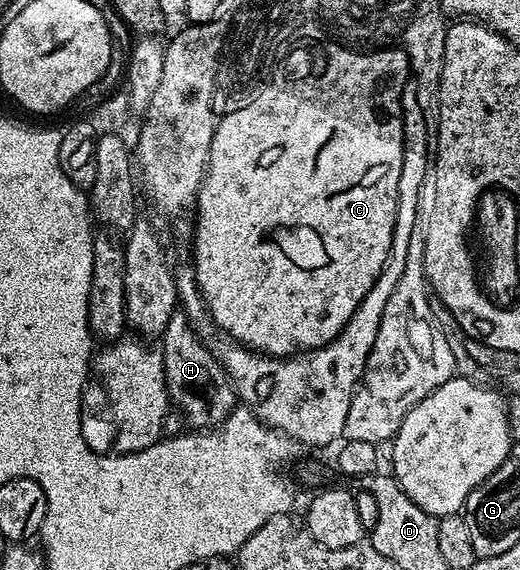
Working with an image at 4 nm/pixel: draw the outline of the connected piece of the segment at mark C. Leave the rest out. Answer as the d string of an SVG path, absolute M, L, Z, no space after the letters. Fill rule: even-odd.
M377 47L372 51L358 51L351 48L347 53L325 53L321 57L312 58L311 64L297 65L295 71L287 71L286 77L277 77L275 83L269 91L264 92L260 100L254 105L249 105L248 109L239 107L223 118L217 126L215 133L211 136L211 155L205 170L205 181L201 185L201 190L197 196L197 220L191 238L193 244L193 269L191 275L197 281L197 290L201 293L205 305L209 309L209 314L215 319L215 323L223 332L231 334L233 338L245 345L248 349L256 349L258 353L267 353L270 357L287 357L298 351L308 351L318 349L327 343L331 343L331 339L335 339L343 331L343 327L347 327L347 323L351 319L351 315L355 315L355 311L359 307L359 303L367 295L367 291L371 291L371 287L375 283L375 279L379 279L379 275L383 271L383 267L389 258L391 251L391 239L395 231L395 215L397 214L397 204L399 203L399 171L403 171L403 119L401 118L401 96L406 85L410 84L411 74L409 71L409 60L405 54L404 48L396 47ZM298 125L299 128L305 129L305 137L292 137L293 128Z

